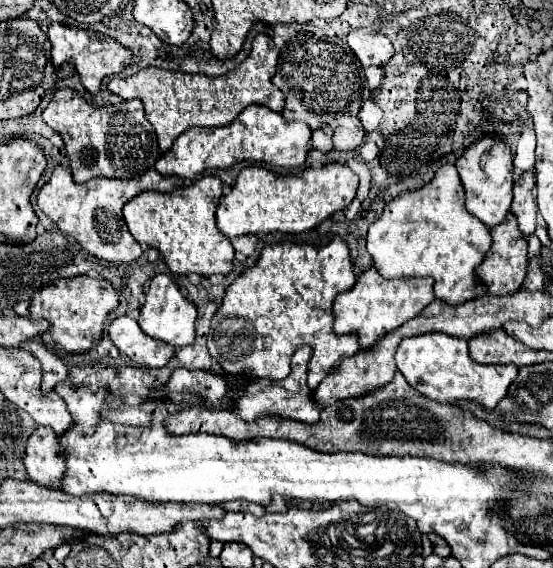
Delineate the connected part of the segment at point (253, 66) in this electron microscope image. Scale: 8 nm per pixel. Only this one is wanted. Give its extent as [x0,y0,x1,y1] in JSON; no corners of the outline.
[108,34,284,152]

